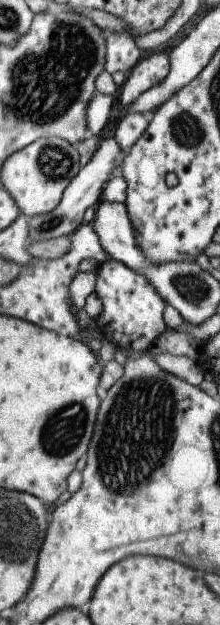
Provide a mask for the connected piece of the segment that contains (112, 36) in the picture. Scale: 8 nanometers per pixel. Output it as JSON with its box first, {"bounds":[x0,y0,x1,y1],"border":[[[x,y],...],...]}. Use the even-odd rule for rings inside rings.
{"bounds":[106,32,145,74],"border":[[[106,32],[106,71],[109,74],[129,72],[145,55],[133,36]]]}

